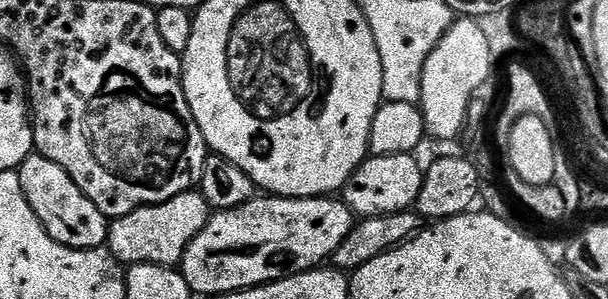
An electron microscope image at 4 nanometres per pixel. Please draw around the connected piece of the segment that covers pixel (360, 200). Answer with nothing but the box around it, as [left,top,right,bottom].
[343,153,424,219]

